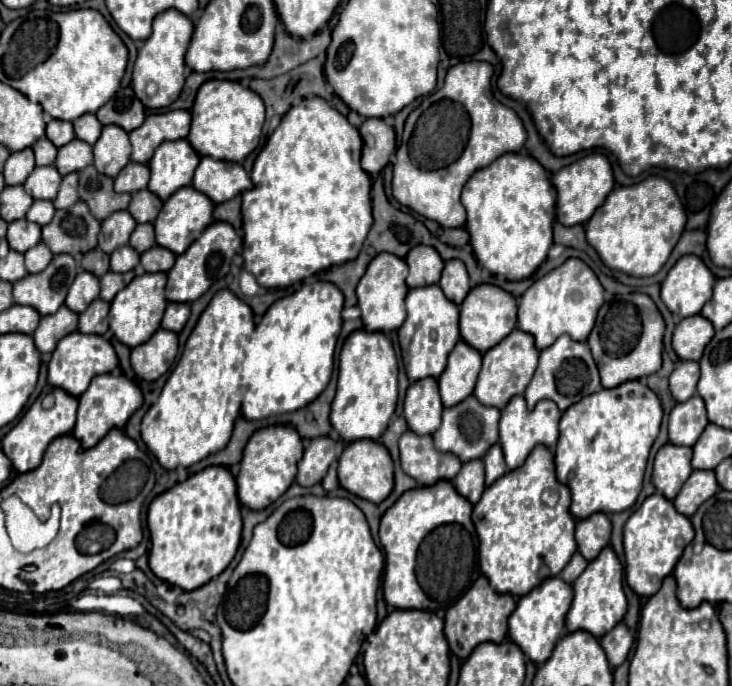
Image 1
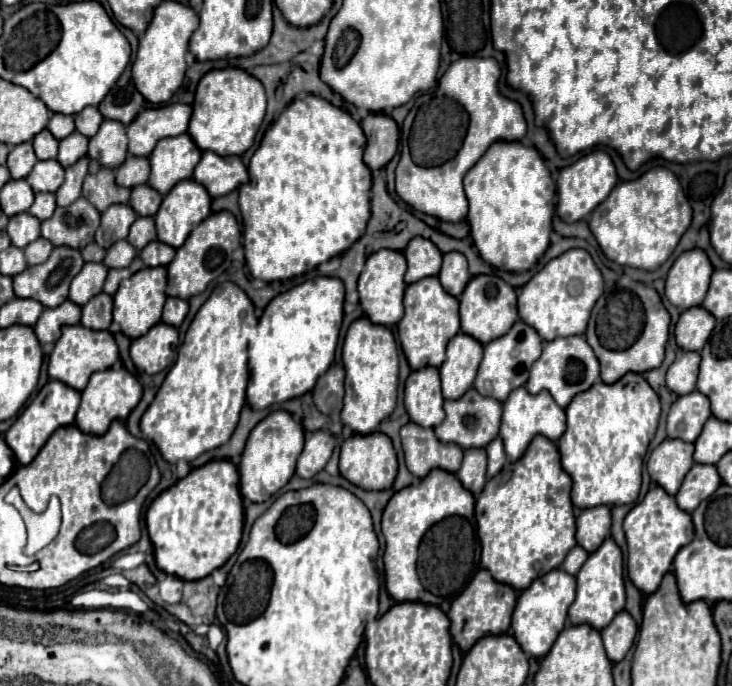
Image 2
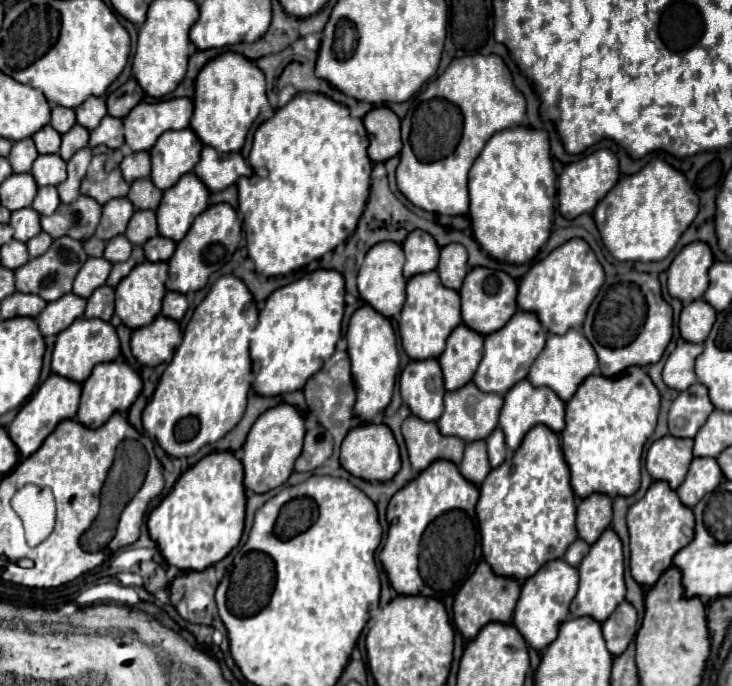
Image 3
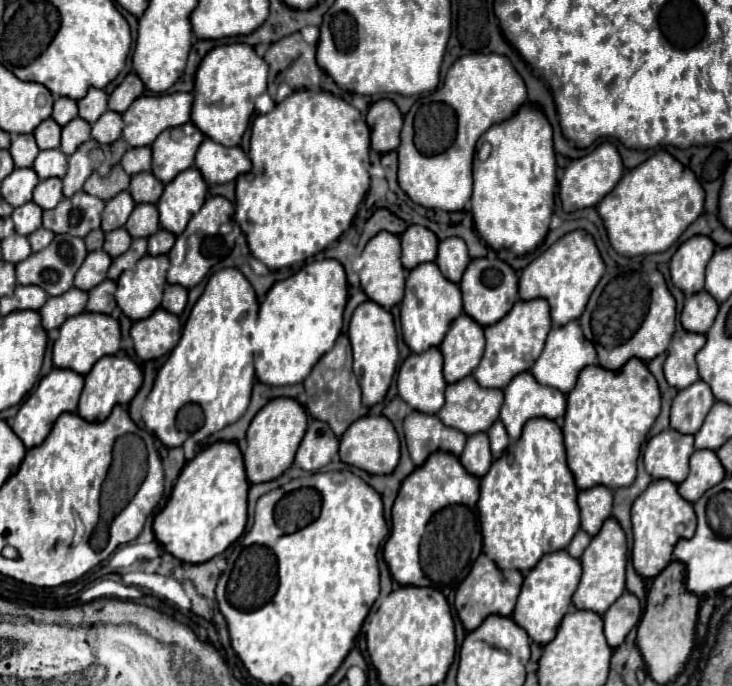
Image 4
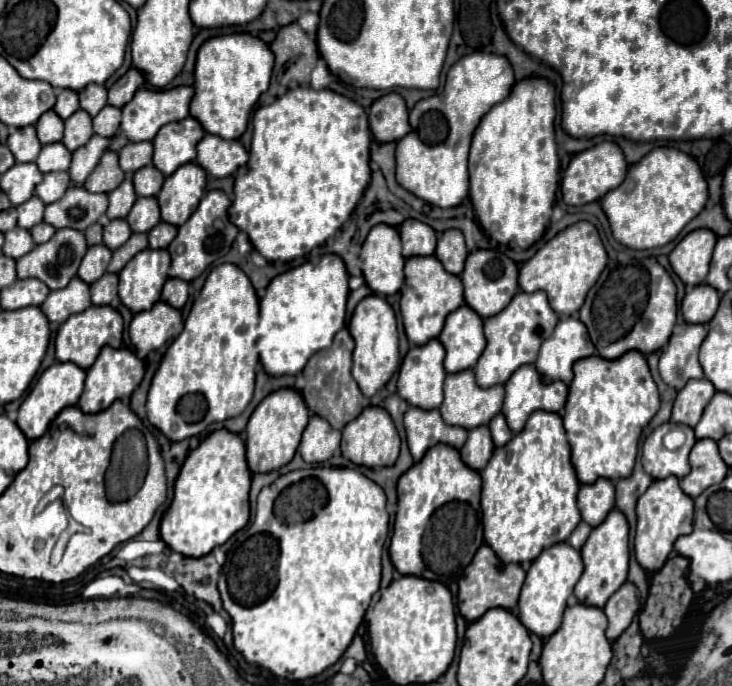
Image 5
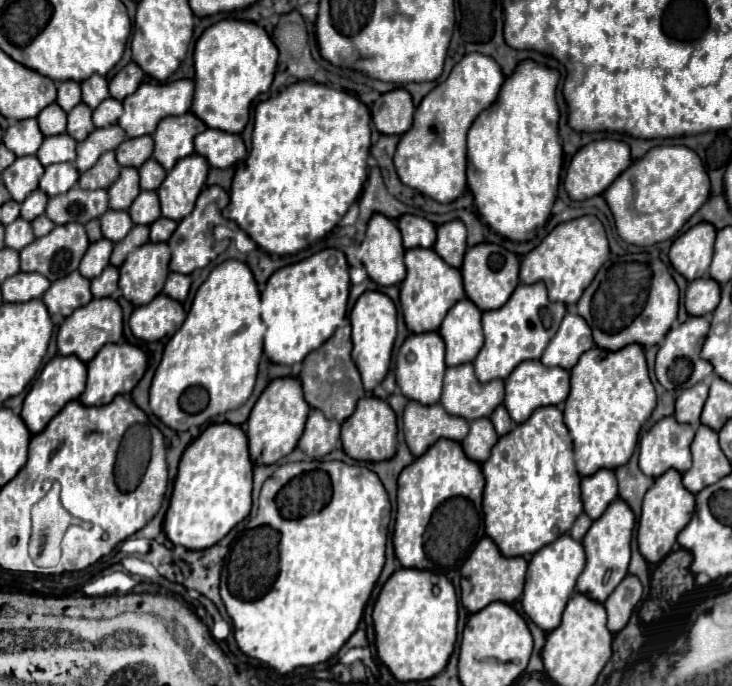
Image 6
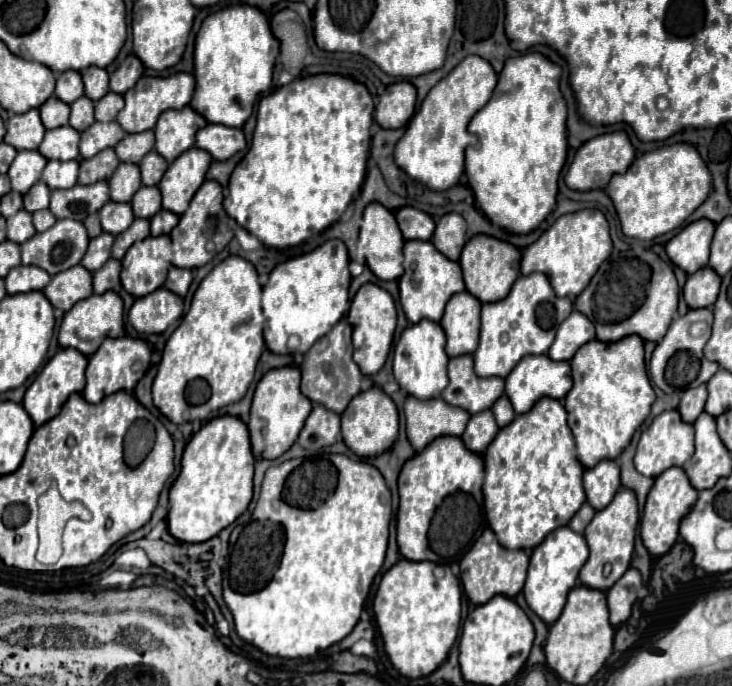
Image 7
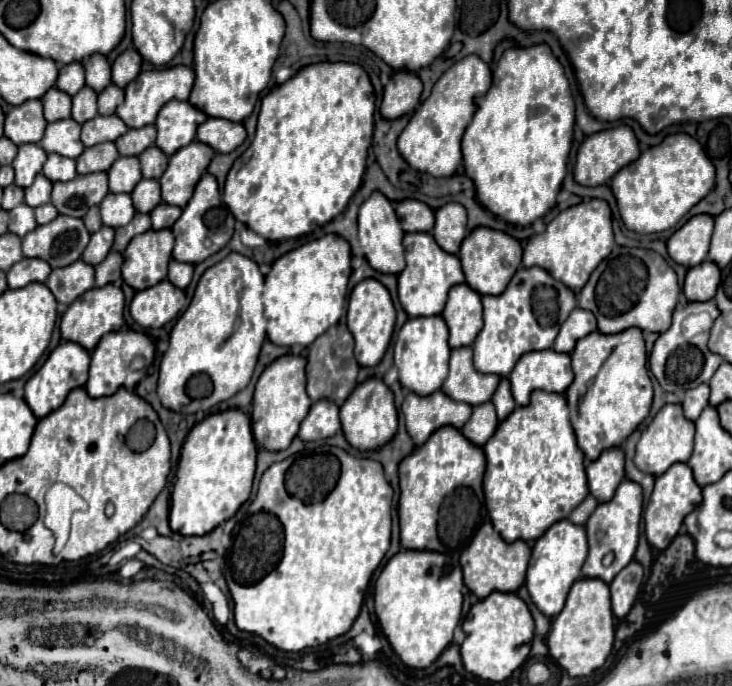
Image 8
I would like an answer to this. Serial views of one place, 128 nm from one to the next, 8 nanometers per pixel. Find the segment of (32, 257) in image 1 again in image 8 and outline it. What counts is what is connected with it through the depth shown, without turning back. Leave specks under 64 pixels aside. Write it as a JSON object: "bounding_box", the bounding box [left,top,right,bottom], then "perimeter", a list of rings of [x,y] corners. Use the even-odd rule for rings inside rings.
{"bounding_box":[34,204,58,224],"perimeter":[[[52,204],[38,206],[34,212],[36,212],[36,222],[38,222],[38,224],[48,224],[52,218],[58,216],[58,210],[56,210]]]}

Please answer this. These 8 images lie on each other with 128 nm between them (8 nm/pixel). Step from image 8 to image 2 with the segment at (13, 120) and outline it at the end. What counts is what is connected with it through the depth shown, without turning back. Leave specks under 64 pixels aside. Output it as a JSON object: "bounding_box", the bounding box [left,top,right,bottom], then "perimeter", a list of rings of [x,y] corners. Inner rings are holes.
{"bounding_box":[8,142,38,180],"perimeter":[[[24,142],[24,144],[18,144],[12,148],[12,152],[8,154],[8,170],[10,170],[10,176],[12,180],[16,178],[26,178],[30,172],[32,172],[32,166],[38,162],[36,154],[34,154],[34,148],[32,148],[32,142]]]}

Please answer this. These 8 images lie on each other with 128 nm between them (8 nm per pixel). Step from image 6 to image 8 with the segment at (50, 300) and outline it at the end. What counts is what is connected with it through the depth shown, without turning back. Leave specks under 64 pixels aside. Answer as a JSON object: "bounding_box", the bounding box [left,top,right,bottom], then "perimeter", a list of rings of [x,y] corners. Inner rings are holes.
{"bounding_box":[46,260,94,304],"perimeter":[[[76,260],[72,266],[52,270],[46,286],[58,302],[72,304],[80,294],[94,288],[94,268],[84,260]]]}

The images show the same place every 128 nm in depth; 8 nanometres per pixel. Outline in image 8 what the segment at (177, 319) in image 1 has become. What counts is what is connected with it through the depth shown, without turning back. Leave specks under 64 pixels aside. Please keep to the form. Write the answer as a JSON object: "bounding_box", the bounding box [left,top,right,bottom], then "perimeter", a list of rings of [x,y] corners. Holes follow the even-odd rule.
{"bounding_box":[168,260,194,290],"perimeter":[[[172,260],[170,268],[168,268],[168,282],[172,282],[176,288],[184,290],[192,280],[192,272],[194,272],[192,264],[184,264],[184,262]]]}

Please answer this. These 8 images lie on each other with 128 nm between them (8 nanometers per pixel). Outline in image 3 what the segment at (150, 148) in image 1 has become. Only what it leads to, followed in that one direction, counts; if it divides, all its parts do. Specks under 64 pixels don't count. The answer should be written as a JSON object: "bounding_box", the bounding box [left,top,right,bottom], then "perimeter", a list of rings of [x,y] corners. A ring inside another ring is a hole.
{"bounding_box":[124,98,194,152],"perimeter":[[[172,98],[162,102],[140,102],[128,118],[124,118],[124,136],[132,152],[150,150],[158,136],[168,130],[188,128],[194,104],[188,98]]]}

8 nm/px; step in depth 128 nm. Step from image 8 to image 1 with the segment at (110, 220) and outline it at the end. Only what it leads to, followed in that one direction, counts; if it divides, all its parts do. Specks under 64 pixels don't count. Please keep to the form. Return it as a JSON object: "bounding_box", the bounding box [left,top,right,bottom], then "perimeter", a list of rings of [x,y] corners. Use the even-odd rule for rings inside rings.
{"bounding_box":[110,246,140,272],"perimeter":[[[120,246],[110,254],[110,270],[112,272],[128,272],[140,262],[140,254],[130,246]]]}

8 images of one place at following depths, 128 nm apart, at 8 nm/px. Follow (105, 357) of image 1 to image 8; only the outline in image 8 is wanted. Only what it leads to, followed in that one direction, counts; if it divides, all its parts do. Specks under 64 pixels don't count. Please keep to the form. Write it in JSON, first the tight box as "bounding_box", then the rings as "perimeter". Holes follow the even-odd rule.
{"bounding_box":[60,284,124,352],"perimeter":[[[108,284],[102,288],[92,288],[86,294],[82,294],[80,298],[76,298],[76,302],[72,302],[68,306],[68,310],[62,314],[62,320],[60,320],[62,338],[84,346],[88,352],[92,352],[96,348],[96,342],[104,334],[122,330],[122,326],[124,326],[124,294],[114,284]]]}

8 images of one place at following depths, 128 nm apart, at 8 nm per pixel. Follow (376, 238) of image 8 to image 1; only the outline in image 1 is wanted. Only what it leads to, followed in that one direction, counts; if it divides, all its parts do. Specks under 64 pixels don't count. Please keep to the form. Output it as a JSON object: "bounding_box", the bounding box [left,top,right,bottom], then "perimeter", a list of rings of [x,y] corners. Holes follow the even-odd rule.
{"bounding_box":[356,254,408,332],"perimeter":[[[378,254],[366,274],[362,276],[356,294],[358,294],[358,308],[362,310],[362,324],[368,332],[392,332],[398,330],[404,324],[406,318],[406,306],[404,298],[408,294],[406,286],[408,266],[402,258],[396,258],[394,254]]]}

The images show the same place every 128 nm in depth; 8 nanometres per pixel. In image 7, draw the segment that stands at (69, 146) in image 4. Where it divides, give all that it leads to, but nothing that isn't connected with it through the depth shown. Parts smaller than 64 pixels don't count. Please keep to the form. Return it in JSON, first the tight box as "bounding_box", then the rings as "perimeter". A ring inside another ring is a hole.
{"bounding_box":[70,96,96,132],"perimeter":[[[86,96],[78,98],[76,102],[70,104],[70,126],[78,132],[84,132],[88,126],[92,126],[92,122],[96,122],[94,118],[94,102]]]}

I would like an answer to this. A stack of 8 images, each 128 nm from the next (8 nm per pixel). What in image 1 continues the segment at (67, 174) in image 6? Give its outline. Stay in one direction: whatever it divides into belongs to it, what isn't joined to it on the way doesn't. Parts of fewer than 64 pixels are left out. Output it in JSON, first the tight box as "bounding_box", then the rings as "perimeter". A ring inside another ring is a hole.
{"bounding_box":[26,200,54,226],"perimeter":[[[36,200],[32,206],[30,206],[30,210],[28,210],[28,214],[26,214],[26,220],[30,220],[30,222],[36,222],[36,224],[40,224],[40,226],[46,226],[50,220],[52,220],[52,216],[54,216],[54,204],[50,202],[50,200]]]}

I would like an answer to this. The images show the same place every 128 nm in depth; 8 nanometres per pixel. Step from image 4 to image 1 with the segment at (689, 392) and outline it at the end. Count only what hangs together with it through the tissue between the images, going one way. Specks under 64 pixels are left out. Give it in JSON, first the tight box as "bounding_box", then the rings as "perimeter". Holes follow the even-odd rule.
{"bounding_box":[668,396,708,446],"perimeter":[[[692,396],[688,402],[676,404],[670,412],[668,434],[672,444],[676,446],[694,446],[700,434],[708,424],[704,400],[700,396]]]}

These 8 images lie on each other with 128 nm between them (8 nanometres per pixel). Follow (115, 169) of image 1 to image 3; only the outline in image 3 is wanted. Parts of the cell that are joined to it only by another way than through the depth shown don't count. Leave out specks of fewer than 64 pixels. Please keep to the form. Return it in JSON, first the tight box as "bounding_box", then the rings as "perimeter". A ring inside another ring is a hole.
{"bounding_box":[90,116,124,150],"perimeter":[[[104,116],[102,122],[98,124],[98,128],[94,128],[90,132],[90,148],[96,148],[100,144],[104,144],[112,150],[116,150],[124,144],[124,132],[122,132],[122,120],[120,118]]]}

